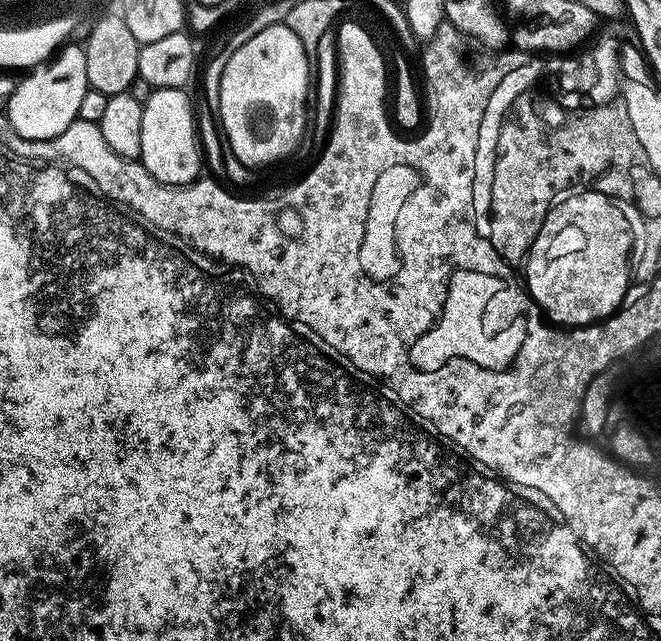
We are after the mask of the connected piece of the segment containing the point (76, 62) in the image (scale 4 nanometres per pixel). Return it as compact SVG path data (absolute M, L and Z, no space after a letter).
M76 42L69 43L25 76L28 77L17 83L6 109L12 131L27 140L53 140L78 119L82 94L89 90L83 47Z

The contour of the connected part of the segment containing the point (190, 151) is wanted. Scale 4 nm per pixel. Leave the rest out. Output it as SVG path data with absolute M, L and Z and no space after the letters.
M158 88L153 91L152 97L143 104L142 150L140 151L139 161L154 179L163 184L183 186L191 184L201 175L202 145L198 139L198 120L194 114L192 117L192 100L187 96L188 94L183 88Z

